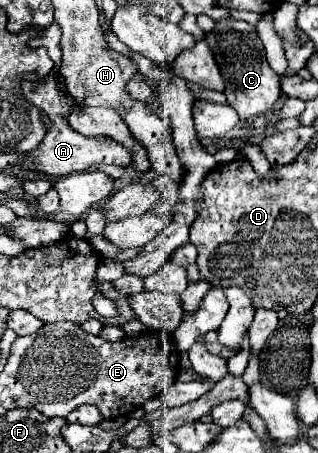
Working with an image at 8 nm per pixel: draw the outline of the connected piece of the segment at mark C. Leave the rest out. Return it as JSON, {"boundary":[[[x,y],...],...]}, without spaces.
{"boundary":[[[230,17],[230,19],[216,21],[216,27],[208,31],[204,39],[212,49],[220,73],[226,81],[226,91],[224,91],[226,101],[232,109],[236,109],[238,117],[246,121],[250,117],[270,111],[280,97],[280,87],[278,87],[280,77],[270,69],[266,61],[266,51],[256,33],[256,27],[246,21],[236,21]]]}

